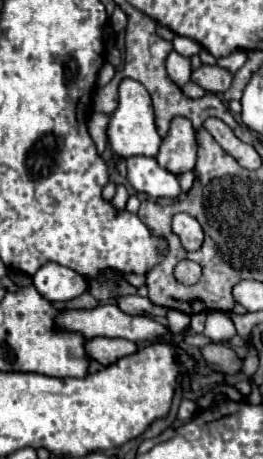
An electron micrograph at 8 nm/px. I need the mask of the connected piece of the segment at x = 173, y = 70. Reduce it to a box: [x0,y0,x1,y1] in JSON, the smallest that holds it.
[167,51,191,87]

